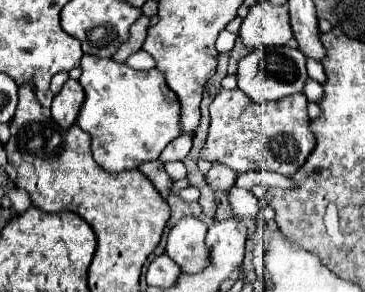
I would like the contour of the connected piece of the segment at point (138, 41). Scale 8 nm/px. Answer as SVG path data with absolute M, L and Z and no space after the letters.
M142 16L138 22L132 24L132 28L130 28L130 36L128 36L128 40L118 48L118 52L114 54L114 60L124 62L130 54L138 52L138 50L142 48L142 44L144 44L146 30L148 30L148 16Z

